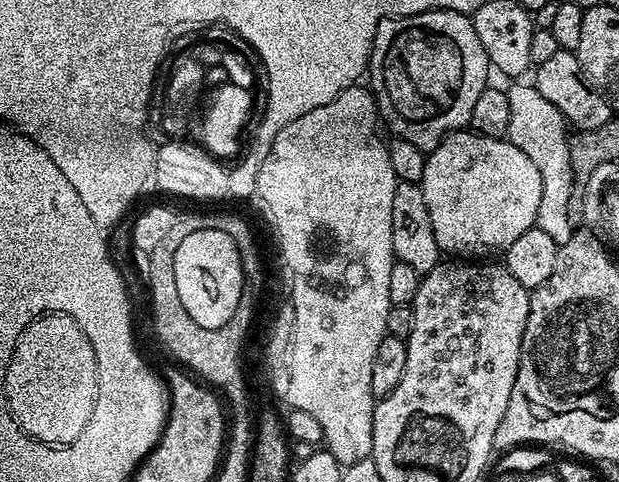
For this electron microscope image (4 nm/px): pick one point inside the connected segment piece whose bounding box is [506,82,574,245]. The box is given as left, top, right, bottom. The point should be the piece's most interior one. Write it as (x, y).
(535, 126)

